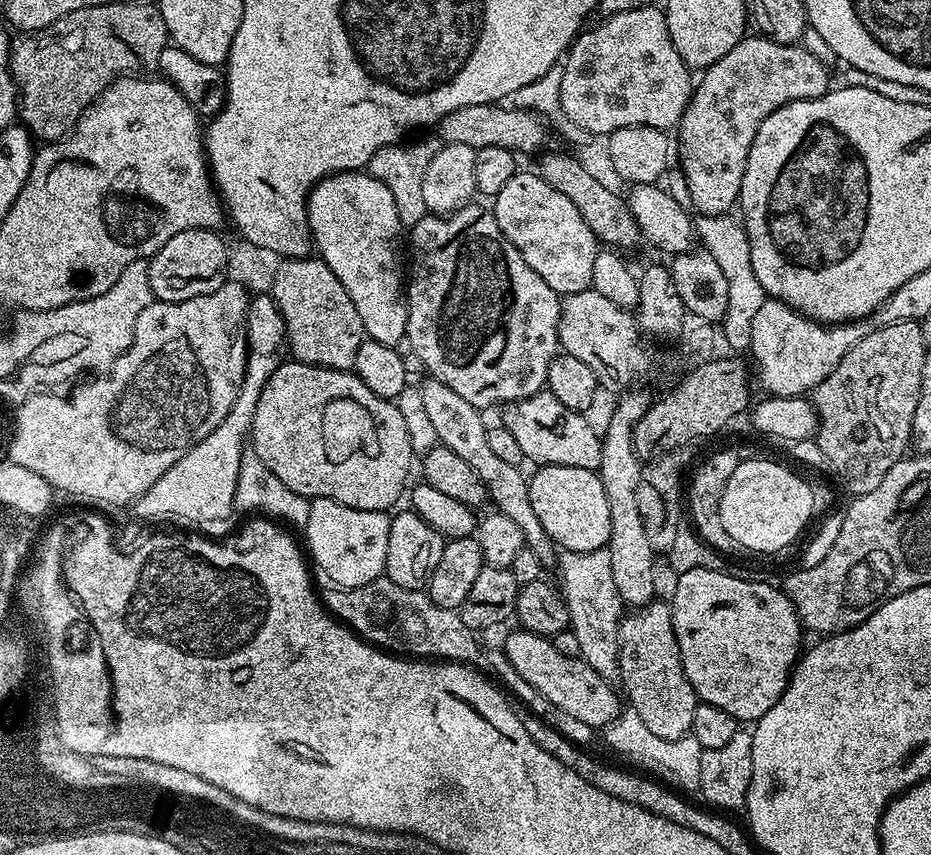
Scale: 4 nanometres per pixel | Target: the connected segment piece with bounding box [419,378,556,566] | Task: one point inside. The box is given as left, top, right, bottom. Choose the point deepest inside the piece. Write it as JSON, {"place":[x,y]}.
{"place":[458,425]}

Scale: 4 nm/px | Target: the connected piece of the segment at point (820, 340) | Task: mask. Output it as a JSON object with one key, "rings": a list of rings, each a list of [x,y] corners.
{"rings":[[[765,298],[758,314],[754,314],[752,325],[748,328],[748,343],[750,353],[756,359],[754,364],[754,376],[760,379],[760,384],[765,388],[768,396],[804,396],[811,393],[812,389],[822,382],[842,362],[842,358],[862,337],[870,331],[869,325],[864,322],[849,322],[847,324],[827,325],[819,320],[810,320],[807,316],[801,316],[795,312],[789,304],[780,300]]]}

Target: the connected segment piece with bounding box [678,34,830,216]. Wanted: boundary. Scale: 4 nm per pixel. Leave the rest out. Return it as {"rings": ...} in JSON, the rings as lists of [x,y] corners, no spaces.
{"rings":[[[759,34],[745,35],[743,40],[738,42],[738,46],[734,46],[734,50],[730,50],[730,54],[722,54],[722,58],[718,58],[718,62],[714,62],[710,67],[703,69],[704,76],[695,81],[692,89],[692,96],[688,100],[686,110],[682,114],[678,125],[678,133],[680,132],[680,168],[684,171],[684,184],[688,187],[688,196],[692,199],[691,207],[697,213],[705,216],[722,216],[731,213],[737,207],[740,199],[740,191],[742,190],[742,178],[746,174],[746,162],[750,158],[750,146],[754,146],[754,134],[758,134],[758,126],[762,126],[762,122],[766,122],[766,118],[770,118],[770,114],[774,114],[774,110],[778,110],[782,106],[786,106],[790,102],[798,102],[799,100],[813,100],[819,96],[824,96],[830,91],[830,83],[828,84],[828,68],[811,52],[810,49],[804,48],[800,44],[779,44],[773,40],[767,40],[765,36]]]}

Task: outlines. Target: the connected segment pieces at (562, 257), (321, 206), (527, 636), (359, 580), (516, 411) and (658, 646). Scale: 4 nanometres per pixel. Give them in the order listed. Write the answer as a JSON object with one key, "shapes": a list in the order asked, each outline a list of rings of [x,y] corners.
{"shapes":[[[[520,170],[510,178],[510,182],[506,182],[506,186],[502,186],[500,193],[494,197],[494,204],[496,221],[502,234],[515,246],[518,254],[526,258],[526,266],[537,272],[542,282],[546,282],[546,286],[561,294],[581,292],[592,287],[598,241],[594,230],[586,226],[586,218],[578,214],[578,206],[574,206],[574,202],[570,202],[566,194],[558,194],[554,186],[546,186],[546,182],[542,182],[542,178],[537,176],[535,171]]],[[[362,170],[340,172],[338,175],[328,176],[326,179],[320,180],[319,183],[312,188],[312,191],[308,193],[307,216],[309,233],[311,234],[315,249],[317,246],[319,257],[330,266],[330,270],[333,270],[334,276],[338,278],[342,286],[345,287],[346,292],[350,295],[351,301],[354,306],[357,307],[358,316],[362,319],[365,335],[369,339],[382,342],[383,345],[397,347],[407,335],[408,303],[407,295],[404,293],[404,272],[402,264],[400,268],[400,260],[398,258],[398,242],[400,240],[400,232],[402,233],[402,225],[398,218],[397,206],[394,203],[394,196],[391,194],[390,188],[386,186],[385,183],[379,182],[379,180]]],[[[515,630],[502,643],[502,649],[508,656],[518,674],[534,686],[543,698],[549,699],[561,710],[566,710],[571,717],[597,730],[607,729],[622,711],[621,697],[611,688],[609,681],[594,670],[580,656],[558,654],[551,639],[533,632]]],[[[330,498],[312,500],[310,518],[302,529],[302,535],[308,539],[307,555],[313,565],[316,563],[324,571],[323,579],[327,583],[338,588],[366,586],[384,576],[391,521],[392,516],[388,512],[354,510]]],[[[547,390],[535,392],[530,398],[516,400],[515,403],[507,405],[503,412],[503,427],[508,428],[510,434],[514,434],[525,461],[531,462],[533,460],[533,465],[536,466],[553,464],[554,466],[578,466],[579,468],[599,469],[600,459],[602,458],[601,433],[597,429],[596,432],[592,429],[591,422],[587,420],[589,417],[585,413],[575,412],[566,406],[562,406],[562,402],[558,402],[558,398],[554,398],[551,392]]],[[[653,602],[650,604],[645,604],[643,608],[638,608],[629,611],[627,615],[621,619],[618,625],[618,639],[620,642],[620,674],[618,677],[619,683],[624,683],[623,695],[626,697],[628,695],[628,700],[630,703],[631,711],[638,714],[638,718],[642,718],[642,722],[646,722],[646,727],[651,730],[653,734],[658,734],[658,738],[666,738],[667,740],[677,740],[683,736],[689,735],[692,730],[692,723],[694,722],[694,710],[697,706],[696,691],[694,686],[690,686],[690,682],[686,678],[686,670],[682,670],[682,658],[680,657],[680,651],[678,650],[678,638],[674,634],[674,626],[672,625],[672,610],[667,603],[659,604],[659,602]]]]}

